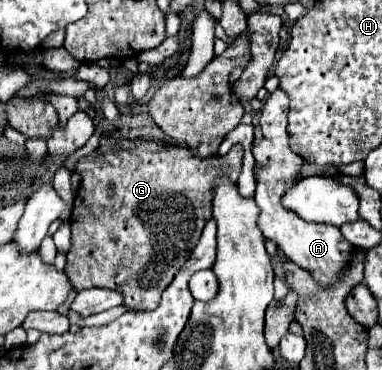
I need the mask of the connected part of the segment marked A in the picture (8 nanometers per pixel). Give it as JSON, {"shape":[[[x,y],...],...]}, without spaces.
{"shape":[[[282,90],[272,92],[266,98],[264,108],[260,112],[260,126],[262,126],[264,138],[258,146],[252,148],[256,166],[258,166],[256,192],[254,192],[256,206],[260,208],[258,226],[260,226],[260,232],[268,240],[272,240],[286,254],[288,260],[310,270],[318,278],[318,282],[332,284],[332,282],[336,282],[336,278],[340,276],[344,266],[348,264],[354,246],[346,242],[346,238],[340,234],[340,230],[336,226],[306,222],[298,214],[294,214],[294,210],[286,210],[282,206],[282,196],[296,180],[300,180],[300,172],[304,166],[304,160],[290,150],[288,132],[286,132],[286,126],[288,126],[286,114],[288,114],[288,96]]]}

